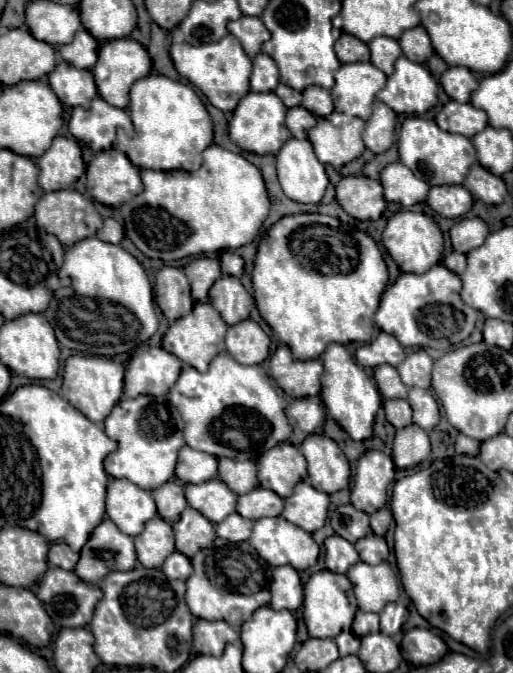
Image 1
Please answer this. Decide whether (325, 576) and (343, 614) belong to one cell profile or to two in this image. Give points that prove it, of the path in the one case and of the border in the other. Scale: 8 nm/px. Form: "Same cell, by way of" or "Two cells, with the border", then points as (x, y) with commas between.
Same cell, by way of (342, 607)

